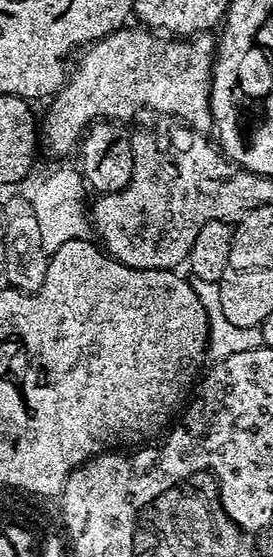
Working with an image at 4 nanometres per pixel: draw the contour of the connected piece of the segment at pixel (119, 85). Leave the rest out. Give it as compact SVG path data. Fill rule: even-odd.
M119 26L114 29L113 32L108 33L107 36L94 41L93 44L89 45L81 53L82 57L78 60L78 65L72 68L69 73L68 79L63 83L62 87L58 89L56 95L49 101L50 109L46 112L46 121L41 121L40 124L40 136L46 139L46 144L55 152L58 156L66 156L77 149L85 131L90 127L91 124L98 122L123 122L122 120L130 120L134 115L137 114L141 108L151 108L154 112L171 112L175 116L175 121L181 122L183 125L189 126L194 130L202 130L211 123L210 118L210 73L214 67L214 54L216 51L216 40L215 37L211 35L209 31L205 32L195 32L193 36L189 38L166 38L163 39L161 35L155 34L151 29L145 26Z

